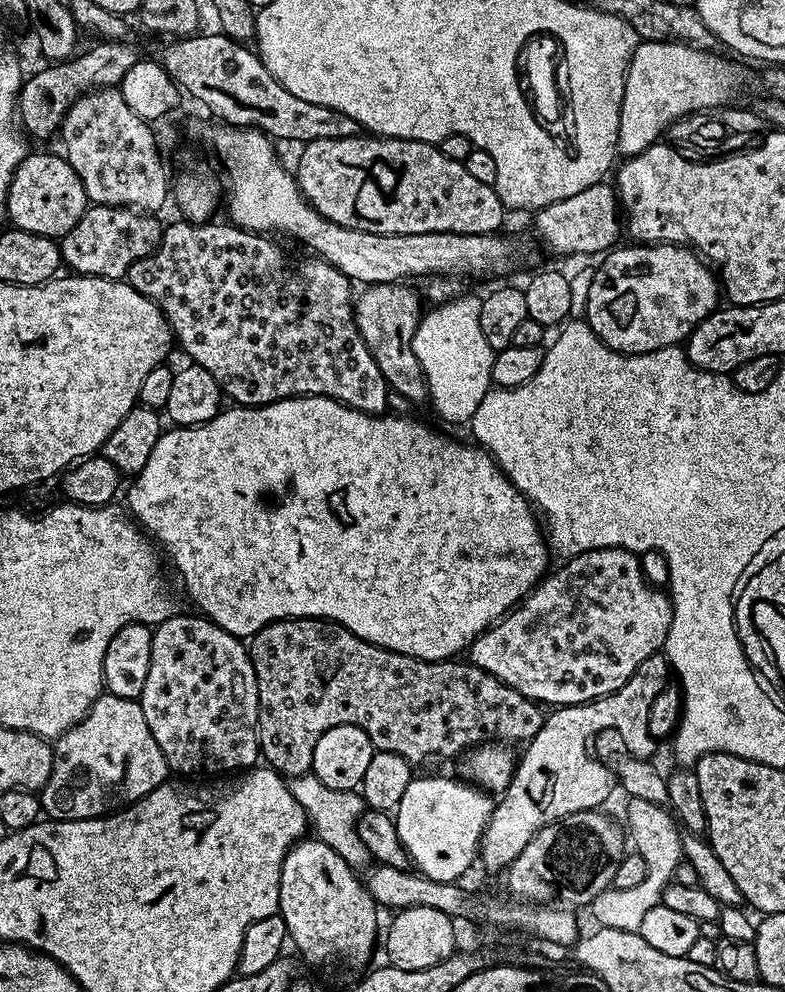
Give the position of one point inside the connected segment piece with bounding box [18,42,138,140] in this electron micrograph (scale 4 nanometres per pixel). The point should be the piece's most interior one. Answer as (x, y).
(45, 98)

